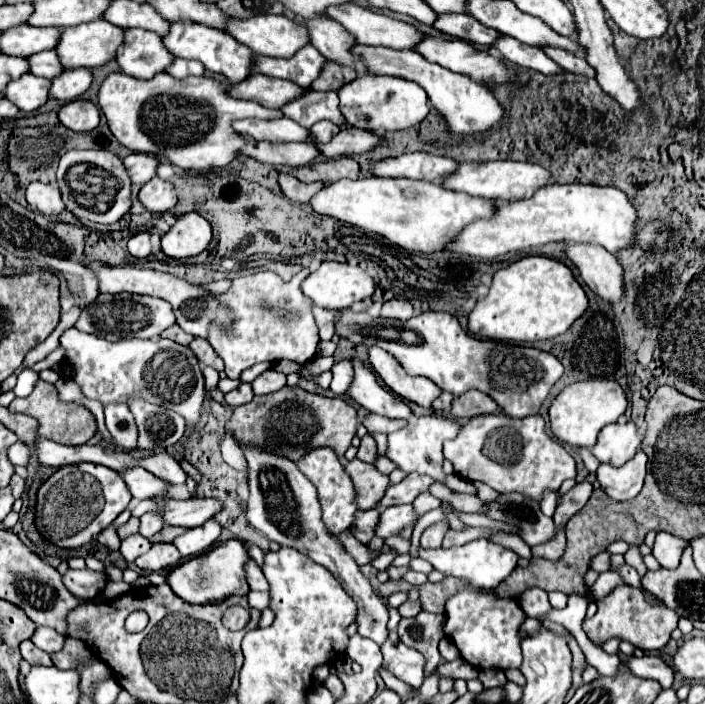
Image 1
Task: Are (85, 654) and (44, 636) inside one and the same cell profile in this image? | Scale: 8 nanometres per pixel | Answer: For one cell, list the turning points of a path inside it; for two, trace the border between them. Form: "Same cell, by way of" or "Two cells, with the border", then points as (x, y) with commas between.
Two cells, with the border (50, 654), (56, 653), (57, 651), (60, 651), (63, 648), (66, 636)

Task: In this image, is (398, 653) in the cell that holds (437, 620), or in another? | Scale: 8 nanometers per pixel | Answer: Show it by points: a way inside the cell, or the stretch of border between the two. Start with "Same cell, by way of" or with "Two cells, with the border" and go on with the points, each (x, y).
Two cells, with the border (396, 631), (399, 639), (407, 647), (412, 647), (423, 655), (426, 676)

